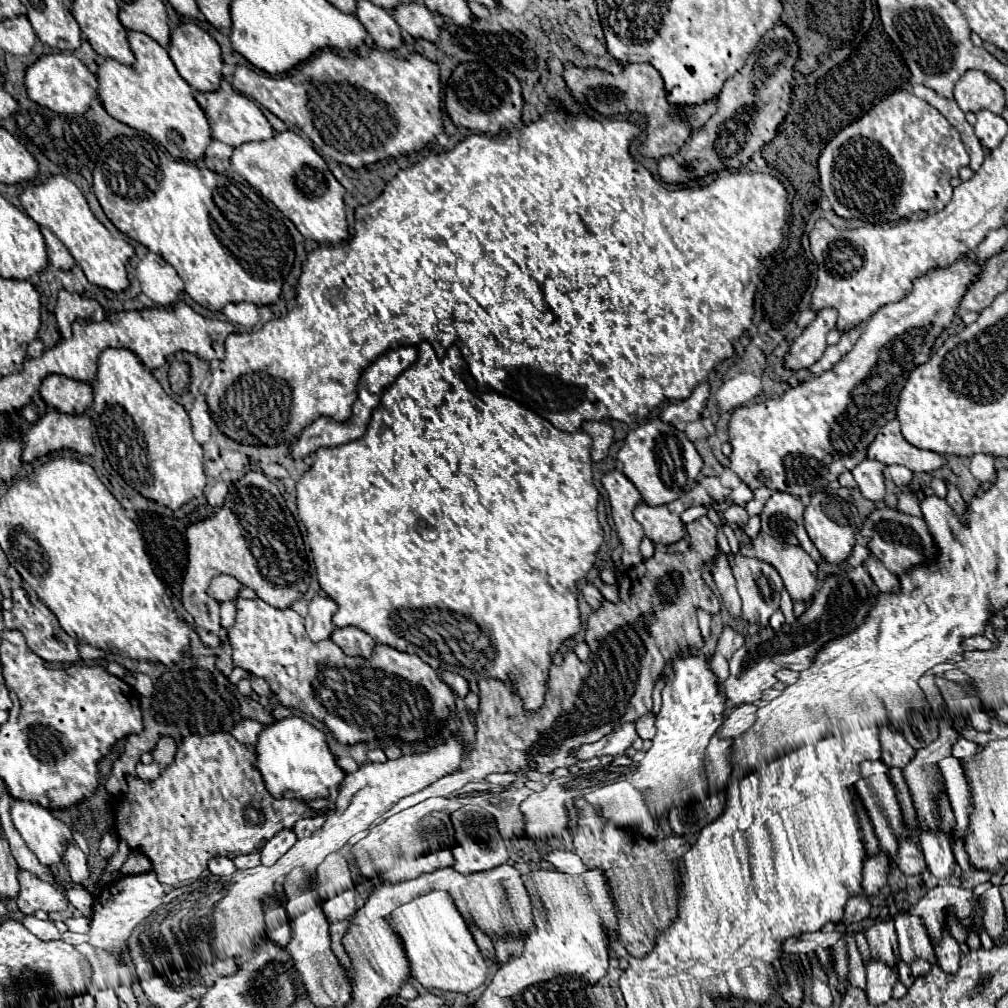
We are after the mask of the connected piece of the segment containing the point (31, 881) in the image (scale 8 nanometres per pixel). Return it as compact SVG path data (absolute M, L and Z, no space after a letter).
M19 870L19 896L17 906L23 914L33 914L35 910L45 910L45 912L63 912L67 910L67 898L65 894L57 892L55 886L49 882L39 880L35 874L27 870Z

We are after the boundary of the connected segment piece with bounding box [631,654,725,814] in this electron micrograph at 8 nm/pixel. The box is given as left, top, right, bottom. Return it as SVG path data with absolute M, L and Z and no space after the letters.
M689 654L671 660L665 670L667 684L663 688L663 706L655 716L657 734L653 746L647 750L631 784L645 796L645 804L653 814L667 812L675 800L688 798L704 801L707 794L707 780L703 772L703 754L723 722L725 696L717 684L717 676L711 670L711 658L705 654Z

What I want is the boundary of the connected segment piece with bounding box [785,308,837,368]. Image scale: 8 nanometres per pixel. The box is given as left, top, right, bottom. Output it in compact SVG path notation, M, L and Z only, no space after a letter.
M823 308L817 312L817 318L801 332L791 344L789 354L785 356L787 368L809 368L813 366L827 348L827 334L837 324L835 308Z

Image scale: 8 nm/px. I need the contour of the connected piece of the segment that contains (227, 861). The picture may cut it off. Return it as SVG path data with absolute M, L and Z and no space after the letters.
M217 856L217 858L211 858L209 860L209 870L217 876L227 876L227 874L233 874L237 868L233 864L231 858L225 858L225 856Z

